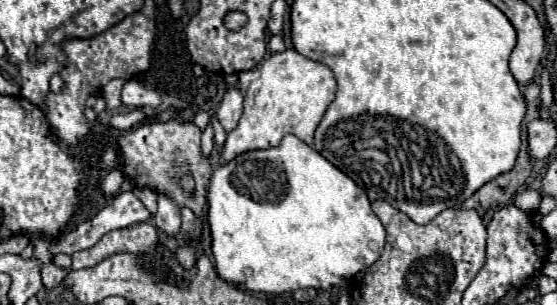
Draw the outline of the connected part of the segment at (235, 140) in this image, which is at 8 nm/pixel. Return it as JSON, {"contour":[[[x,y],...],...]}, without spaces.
{"contour":[[[285,50],[271,54],[259,68],[239,74],[239,88],[249,88],[249,98],[245,98],[245,110],[235,130],[227,134],[225,144],[219,148],[223,162],[233,160],[237,154],[275,148],[285,134],[295,134],[305,144],[313,144],[313,132],[321,122],[327,104],[335,98],[335,78],[333,72],[321,64],[303,58],[297,50]]]}

